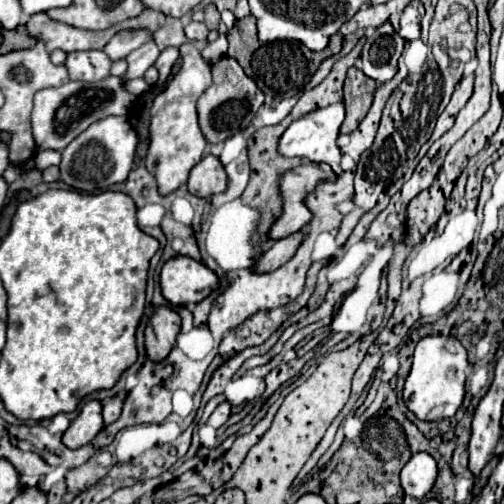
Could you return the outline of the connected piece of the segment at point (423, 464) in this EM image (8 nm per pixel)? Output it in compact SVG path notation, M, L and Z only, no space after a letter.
M418 452L400 472L402 488L412 498L424 498L436 482L436 460L428 452Z

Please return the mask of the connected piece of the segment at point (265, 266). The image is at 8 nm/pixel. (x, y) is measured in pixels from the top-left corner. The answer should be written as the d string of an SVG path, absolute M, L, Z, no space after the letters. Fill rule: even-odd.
M296 232L296 234L290 234L278 242L274 242L270 246L270 250L266 250L258 260L256 260L256 266L252 266L252 272L272 272L280 266L284 266L298 250L300 242L302 242L302 232Z

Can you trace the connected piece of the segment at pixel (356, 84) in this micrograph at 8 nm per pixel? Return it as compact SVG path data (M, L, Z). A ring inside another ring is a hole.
M350 68L346 82L344 82L344 106L346 106L346 118L340 126L340 134L350 134L358 128L358 124L368 114L368 108L372 104L372 96L376 90L376 82L368 78L362 70Z

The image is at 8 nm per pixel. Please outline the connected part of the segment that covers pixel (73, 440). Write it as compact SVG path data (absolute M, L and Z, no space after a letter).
M88 400L76 420L70 424L66 430L62 442L68 448L80 448L96 438L96 434L104 428L104 418L102 418L102 404L98 400Z

